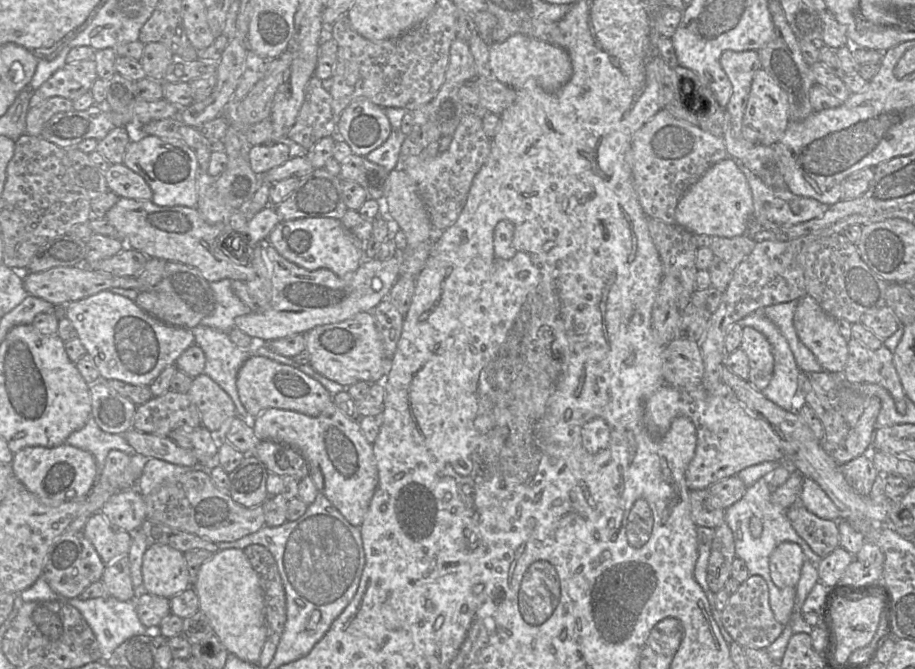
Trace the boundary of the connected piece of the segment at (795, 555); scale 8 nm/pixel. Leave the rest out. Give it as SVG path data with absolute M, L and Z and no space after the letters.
M783 542L773 551L769 560L770 578L778 588L795 587L805 563L801 547L793 542Z

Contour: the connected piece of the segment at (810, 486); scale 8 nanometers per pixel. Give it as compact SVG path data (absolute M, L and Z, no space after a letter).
M804 478L799 503L823 519L841 520L841 512L838 507L826 492L811 479Z

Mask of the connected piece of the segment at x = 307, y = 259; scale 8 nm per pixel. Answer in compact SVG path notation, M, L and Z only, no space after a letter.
M302 218L280 221L270 232L266 242L274 247L282 257L300 267L310 271L326 268L332 270L339 277L356 271L361 263L367 259L364 243L343 225L342 220L334 218Z

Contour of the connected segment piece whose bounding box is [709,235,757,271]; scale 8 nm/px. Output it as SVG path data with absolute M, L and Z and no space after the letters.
M750 236L734 238L711 237L710 249L732 271L753 251L755 242Z

